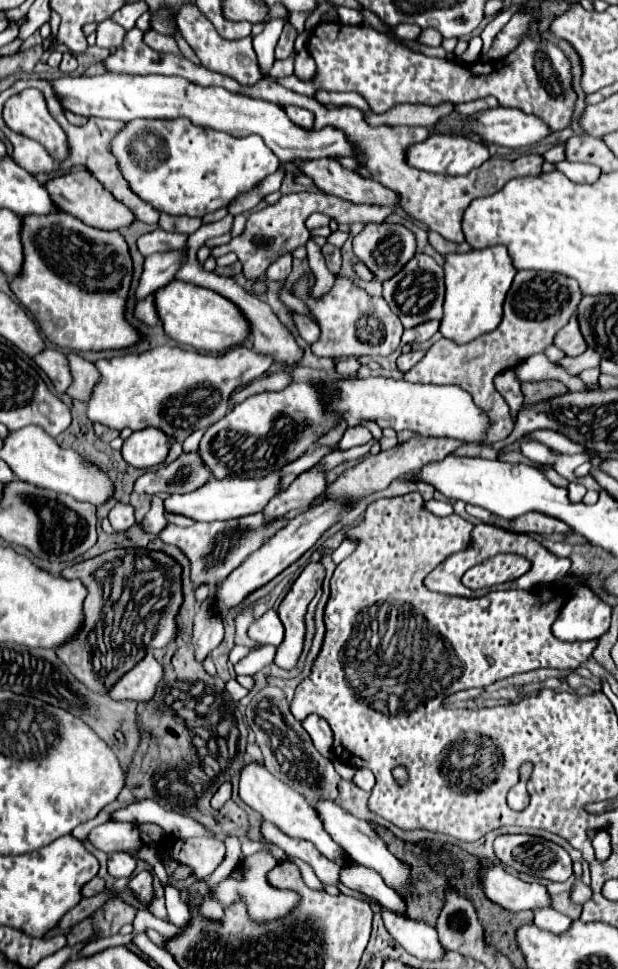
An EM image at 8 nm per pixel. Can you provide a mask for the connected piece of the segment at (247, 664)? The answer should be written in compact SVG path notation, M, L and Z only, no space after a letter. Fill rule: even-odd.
M262 646L258 650L252 650L244 660L240 660L234 668L236 674L244 674L244 676L254 676L256 672L260 672L264 666L272 664L276 656L276 646Z

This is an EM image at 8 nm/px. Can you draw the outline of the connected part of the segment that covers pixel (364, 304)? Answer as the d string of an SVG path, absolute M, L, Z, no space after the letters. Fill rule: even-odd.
M336 278L334 288L320 300L310 298L308 282L300 280L296 284L296 296L300 296L314 312L320 324L320 340L312 344L314 356L328 358L356 358L356 356L388 356L400 346L402 338L402 322L390 310L384 298L372 298L364 290L356 288L346 278Z

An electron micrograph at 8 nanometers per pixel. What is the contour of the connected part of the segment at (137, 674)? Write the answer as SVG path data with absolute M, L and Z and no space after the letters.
M148 652L114 688L110 688L108 696L114 700L136 700L146 702L154 696L158 682L162 680L162 666L154 660L154 656Z

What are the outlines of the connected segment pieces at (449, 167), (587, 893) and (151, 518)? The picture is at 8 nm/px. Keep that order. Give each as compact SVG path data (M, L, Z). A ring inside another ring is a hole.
M432 134L426 142L408 150L408 162L424 172L460 176L478 168L490 158L487 147L462 136Z
M578 872L576 882L574 882L572 890L570 890L570 902L572 902L572 904L584 904L586 898L590 898L590 896L592 896L592 890L590 890L590 886L582 884L582 880L580 880L580 872Z
M153 496L150 510L144 516L144 520L140 522L140 526L148 534L158 534L162 528L166 528L166 524L168 522L166 522L164 512L162 512L162 500L158 496Z

